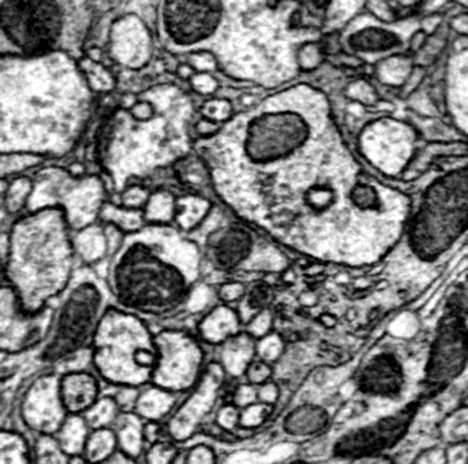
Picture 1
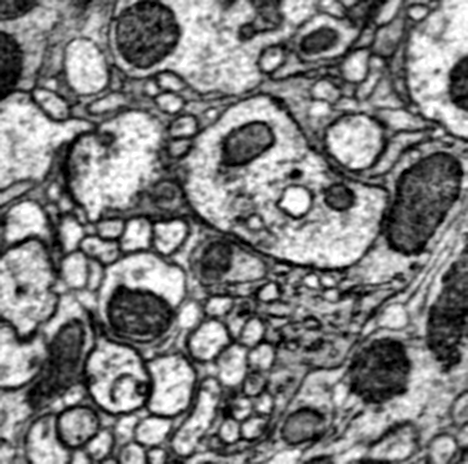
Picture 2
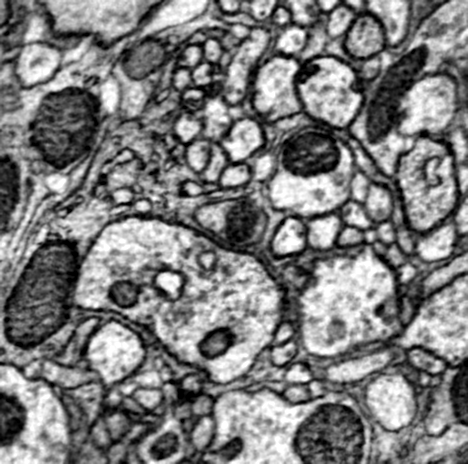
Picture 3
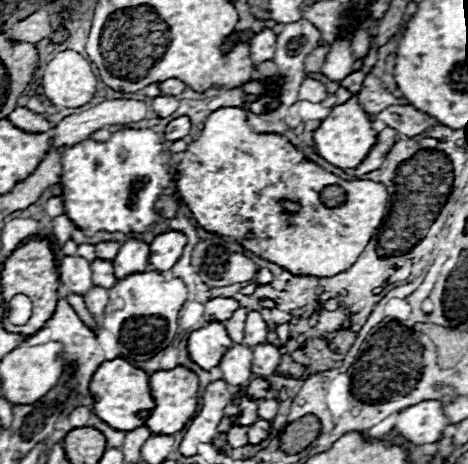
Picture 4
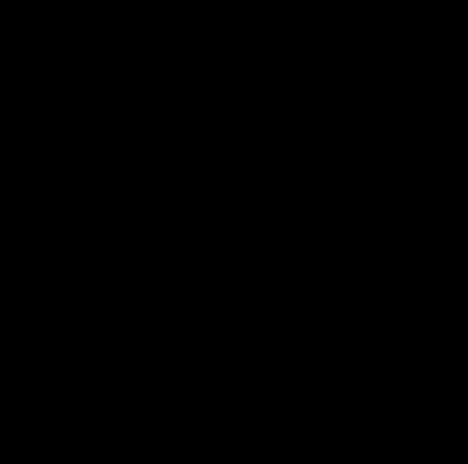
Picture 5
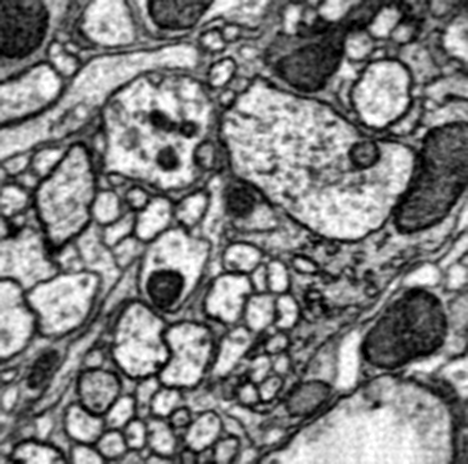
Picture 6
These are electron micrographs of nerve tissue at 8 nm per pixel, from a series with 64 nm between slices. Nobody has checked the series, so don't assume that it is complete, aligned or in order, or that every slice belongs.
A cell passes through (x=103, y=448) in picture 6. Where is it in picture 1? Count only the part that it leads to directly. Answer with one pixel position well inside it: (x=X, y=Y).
(x=72, y=438)

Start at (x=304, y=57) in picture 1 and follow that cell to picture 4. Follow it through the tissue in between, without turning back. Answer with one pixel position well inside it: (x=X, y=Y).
(x=262, y=48)

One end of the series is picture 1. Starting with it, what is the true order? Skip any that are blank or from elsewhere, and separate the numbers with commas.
1, 2, 3, 4, 6

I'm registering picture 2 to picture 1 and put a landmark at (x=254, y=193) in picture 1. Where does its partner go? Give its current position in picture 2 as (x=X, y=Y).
(x=230, y=205)

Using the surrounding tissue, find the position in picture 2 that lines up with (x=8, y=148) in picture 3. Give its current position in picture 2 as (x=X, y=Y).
(x=440, y=354)

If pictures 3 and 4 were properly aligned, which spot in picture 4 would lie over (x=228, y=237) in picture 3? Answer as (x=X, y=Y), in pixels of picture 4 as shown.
(x=229, y=248)

